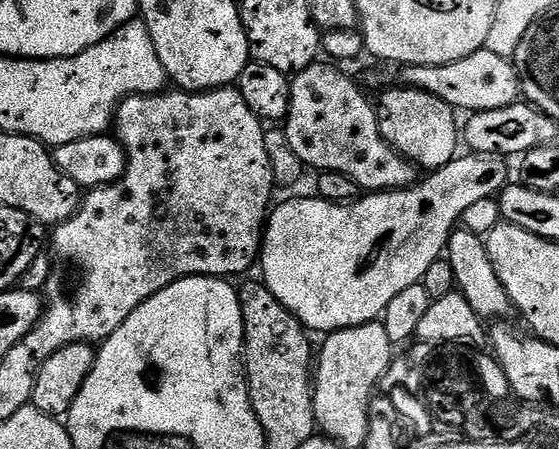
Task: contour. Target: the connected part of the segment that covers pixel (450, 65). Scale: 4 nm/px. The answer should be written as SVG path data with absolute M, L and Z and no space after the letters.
M476 48L465 58L445 60L433 66L401 65L399 85L409 86L415 90L426 90L438 96L438 100L446 100L457 111L475 112L493 110L512 106L522 98L522 74L509 59L490 52L487 48Z

